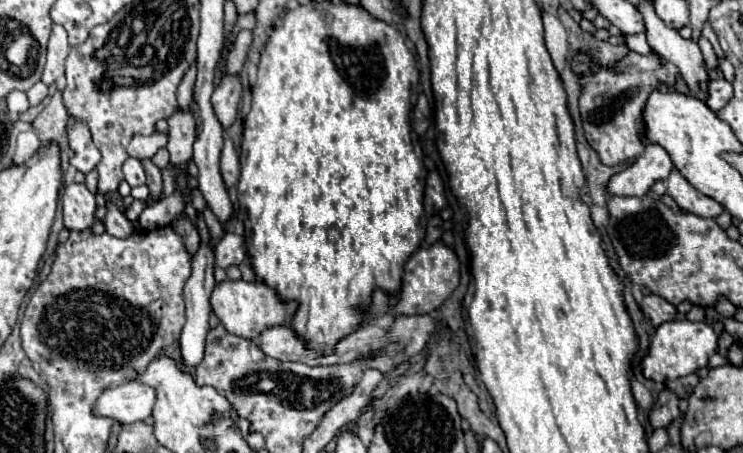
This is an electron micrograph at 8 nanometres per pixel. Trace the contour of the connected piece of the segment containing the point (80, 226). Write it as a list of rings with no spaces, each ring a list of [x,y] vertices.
[[[83,183],[65,185],[61,205],[63,205],[63,223],[67,229],[83,231],[95,223],[93,213],[97,207],[97,199]]]

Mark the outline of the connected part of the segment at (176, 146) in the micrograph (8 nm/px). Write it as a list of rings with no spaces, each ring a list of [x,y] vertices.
[[[177,109],[169,119],[169,145],[171,163],[185,163],[193,157],[193,143],[197,139],[197,121],[193,109]]]

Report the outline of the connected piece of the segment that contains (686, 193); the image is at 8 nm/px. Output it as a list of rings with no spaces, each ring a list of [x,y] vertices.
[[[675,169],[665,179],[665,187],[667,187],[667,195],[675,199],[675,203],[683,209],[683,213],[693,213],[697,217],[709,217],[709,219],[723,213],[721,203],[717,203],[715,199],[699,193]]]

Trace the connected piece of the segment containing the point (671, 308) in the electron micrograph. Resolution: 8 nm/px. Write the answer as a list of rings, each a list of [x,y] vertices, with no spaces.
[[[645,295],[641,301],[639,301],[639,307],[641,311],[651,319],[651,323],[657,327],[665,321],[671,321],[677,313],[675,305],[671,305],[669,301],[657,297],[657,295]]]

